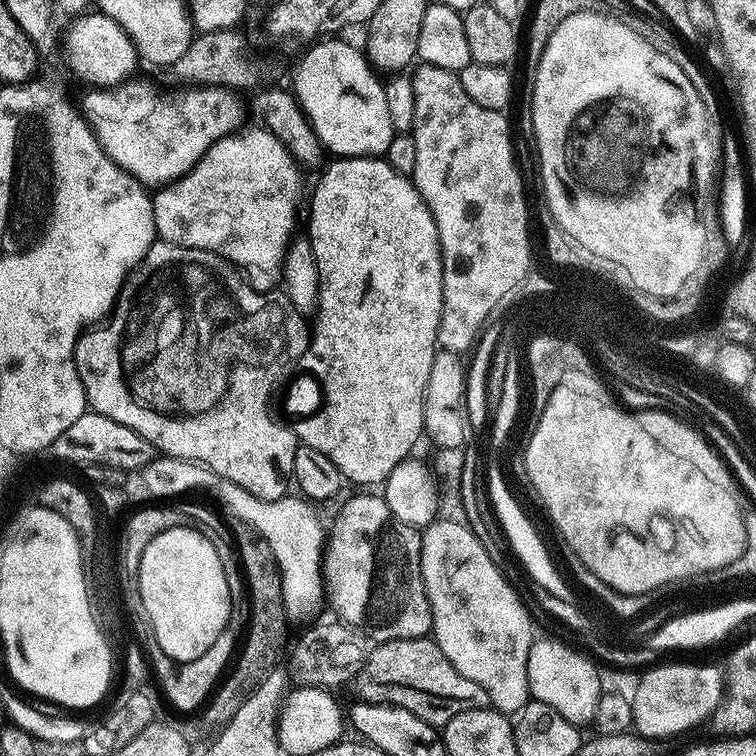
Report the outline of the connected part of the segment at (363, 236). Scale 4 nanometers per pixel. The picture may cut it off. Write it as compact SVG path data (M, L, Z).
M350 156L336 158L319 173L320 181L312 192L312 209L308 212L308 232L306 239L312 243L314 262L318 262L318 306L314 323L310 328L310 343L320 352L320 360L324 364L316 364L320 368L320 376L324 376L324 384L328 384L328 408L316 416L316 420L308 420L308 424L300 424L297 441L303 447L319 450L338 466L341 477L353 485L376 484L383 485L385 478L398 466L398 462L409 459L413 455L412 447L424 436L424 391L430 378L430 366L434 362L438 345L436 335L442 318L442 286L444 285L444 267L440 253L440 239L434 218L426 206L426 202L418 194L416 185L409 177L394 170L387 159L374 156Z

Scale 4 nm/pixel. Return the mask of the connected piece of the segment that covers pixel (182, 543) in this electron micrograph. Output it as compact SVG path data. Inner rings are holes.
M196 528L191 532L168 532L168 536L160 536L156 544L150 545L148 556L144 556L141 563L140 592L149 615L151 635L158 638L158 646L162 646L162 650L177 664L190 662L210 650L210 646L214 646L214 638L222 634L232 613L232 595L224 567L211 541Z

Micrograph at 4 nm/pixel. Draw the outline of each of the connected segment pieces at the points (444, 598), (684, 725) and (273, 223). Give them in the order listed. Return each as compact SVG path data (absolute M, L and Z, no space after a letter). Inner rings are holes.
M438 518L423 529L420 540L420 569L431 606L431 637L458 674L466 674L466 678L478 682L478 686L486 690L491 707L505 714L518 714L530 699L528 659L530 646L536 639L531 609L502 574L502 568L492 561L469 525L444 519Z
M660 664L649 672L640 676L636 689L630 692L632 702L632 728L635 735L653 742L661 742L667 736L680 736L691 728L696 728L700 723L707 721L715 708L719 708L724 699L726 676L712 664Z
M258 126L254 132L248 132L245 136L241 134L233 134L226 136L221 140L216 140L210 146L210 150L206 150L206 154L196 165L192 167L186 175L180 177L179 180L172 181L171 184L165 184L159 189L160 193L152 196L152 205L154 206L154 226L159 239L170 242L174 246L182 246L183 248L197 248L198 250L206 250L214 252L221 256L229 265L235 266L242 270L243 275L247 277L252 285L252 289L256 292L271 292L281 283L284 275L284 255L288 249L290 241L293 239L292 226L296 218L296 202L300 194L300 172L297 160L288 151L288 146L283 144L272 132L264 126Z

